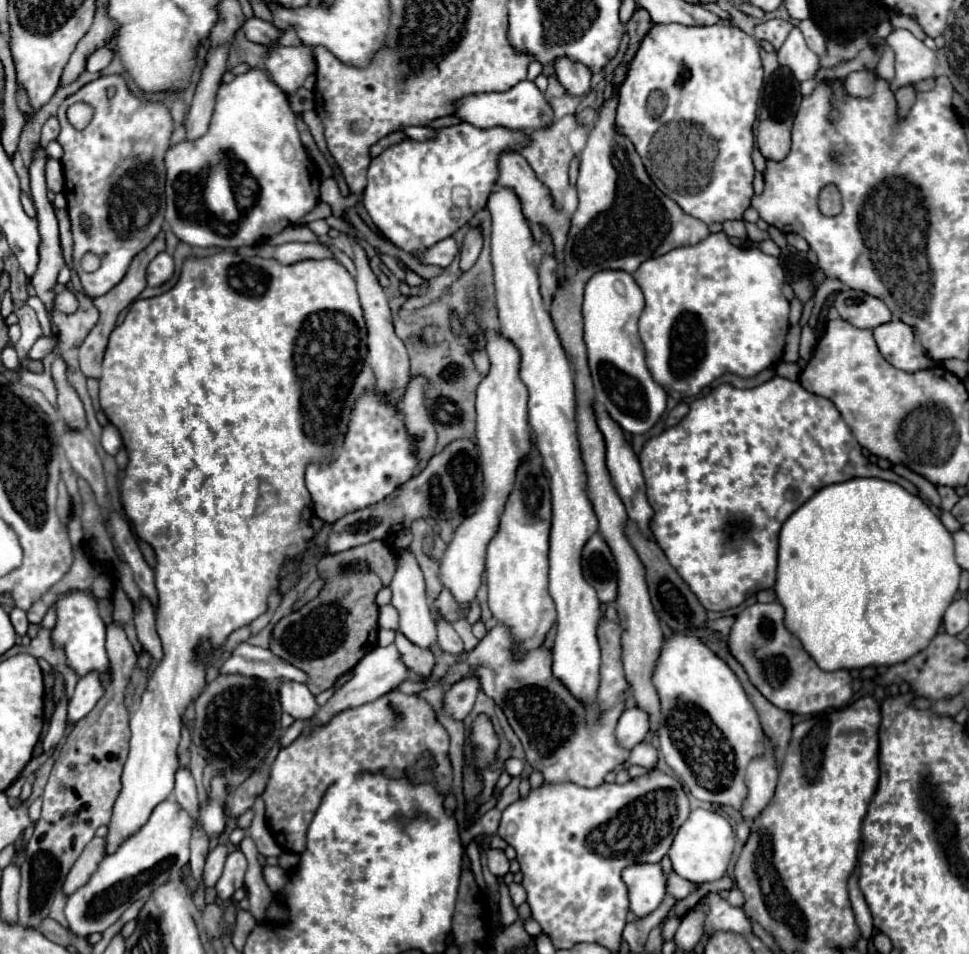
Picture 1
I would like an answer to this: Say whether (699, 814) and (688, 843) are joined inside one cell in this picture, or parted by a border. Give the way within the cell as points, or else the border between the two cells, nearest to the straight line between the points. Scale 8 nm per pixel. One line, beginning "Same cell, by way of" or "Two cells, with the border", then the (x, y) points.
Same cell, by way of (695, 829)

